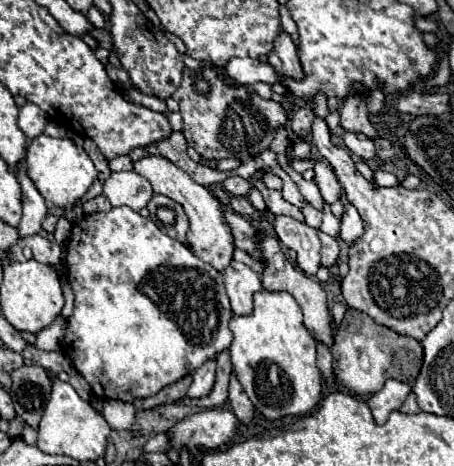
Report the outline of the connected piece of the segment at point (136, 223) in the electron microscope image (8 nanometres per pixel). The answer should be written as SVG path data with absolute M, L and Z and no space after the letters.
M114 207L108 213L86 215L72 227L66 251L66 267L68 277L72 277L76 301L62 351L90 383L98 399L134 401L156 395L232 345L232 333L228 329L232 307L222 273L200 261L188 245L162 233L150 217L142 217L130 207Z

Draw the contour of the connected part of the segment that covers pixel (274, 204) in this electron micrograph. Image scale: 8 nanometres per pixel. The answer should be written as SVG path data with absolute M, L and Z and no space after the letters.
M258 173L252 177L252 185L262 193L264 203L266 203L266 207L268 207L270 213L274 213L274 215L288 215L288 217L294 217L294 219L302 221L302 213L300 213L300 209L294 207L294 205L290 205L288 201L284 201L280 191L272 191L272 189L268 189Z

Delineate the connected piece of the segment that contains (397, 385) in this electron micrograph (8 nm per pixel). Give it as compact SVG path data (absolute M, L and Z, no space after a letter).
M394 379L386 381L384 387L368 399L368 407L372 411L374 421L378 425L384 425L386 419L388 419L388 415L392 411L400 409L400 405L404 403L404 399L406 399L408 393L410 393L410 385L394 381Z

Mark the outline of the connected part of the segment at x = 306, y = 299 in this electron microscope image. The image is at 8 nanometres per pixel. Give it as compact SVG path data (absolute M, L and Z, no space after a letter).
M266 235L266 237L258 237L260 245L272 245L264 251L264 263L266 263L266 271L262 275L262 285L264 289L268 291L286 291L286 293L292 293L292 297L296 299L296 303L300 305L302 313L304 313L304 325L306 329L312 333L312 337L320 343L324 343L326 347L332 347L332 317L330 317L330 309L328 309L328 303L326 303L326 293L324 289L320 287L318 281L314 279L308 279L304 275L302 269L296 269L288 257L284 255L282 247L280 247L280 241L274 237L274 235Z

